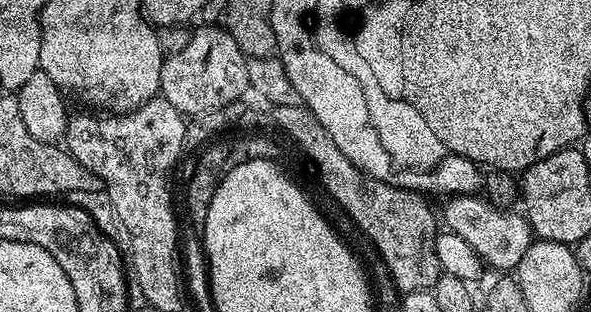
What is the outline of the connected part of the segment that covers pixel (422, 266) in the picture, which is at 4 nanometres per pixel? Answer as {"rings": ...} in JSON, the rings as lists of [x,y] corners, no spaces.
{"rings":[[[304,114],[304,145],[300,150],[305,146],[320,158],[320,162],[324,162],[324,175],[318,178],[319,185],[324,186],[326,193],[353,218],[363,237],[382,256],[401,295],[431,290],[442,271],[436,251],[438,214],[428,207],[429,199],[423,193],[391,186],[359,170],[346,156],[342,156],[342,148],[330,140],[326,128],[318,124],[313,114]]]}

